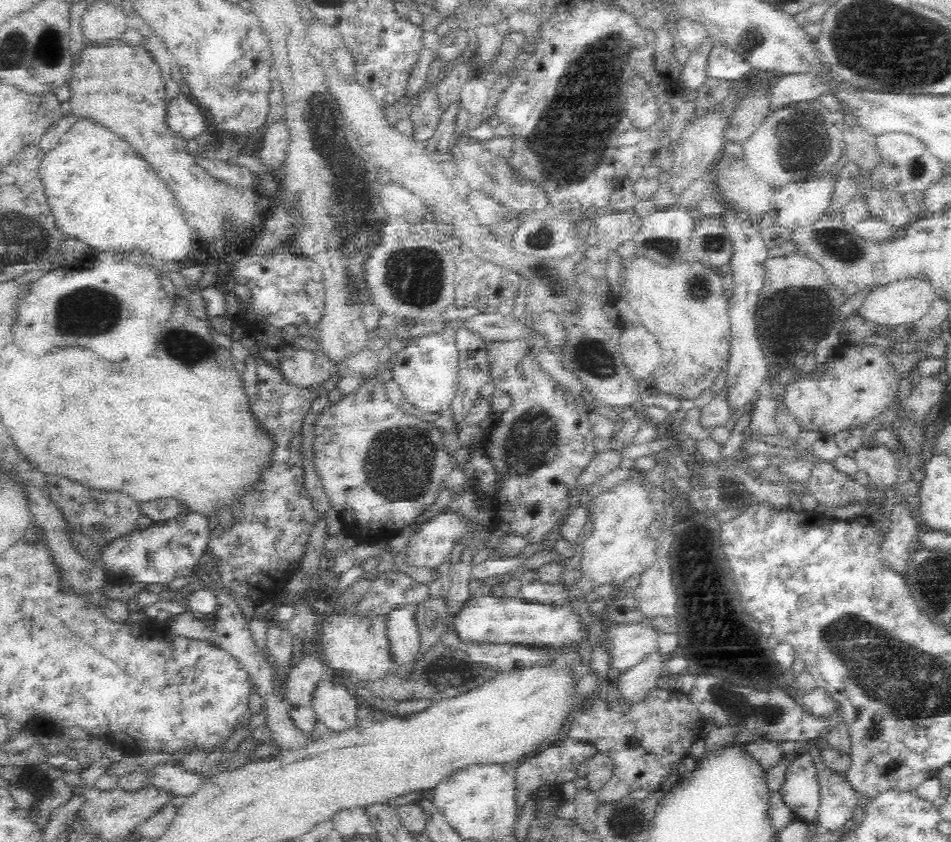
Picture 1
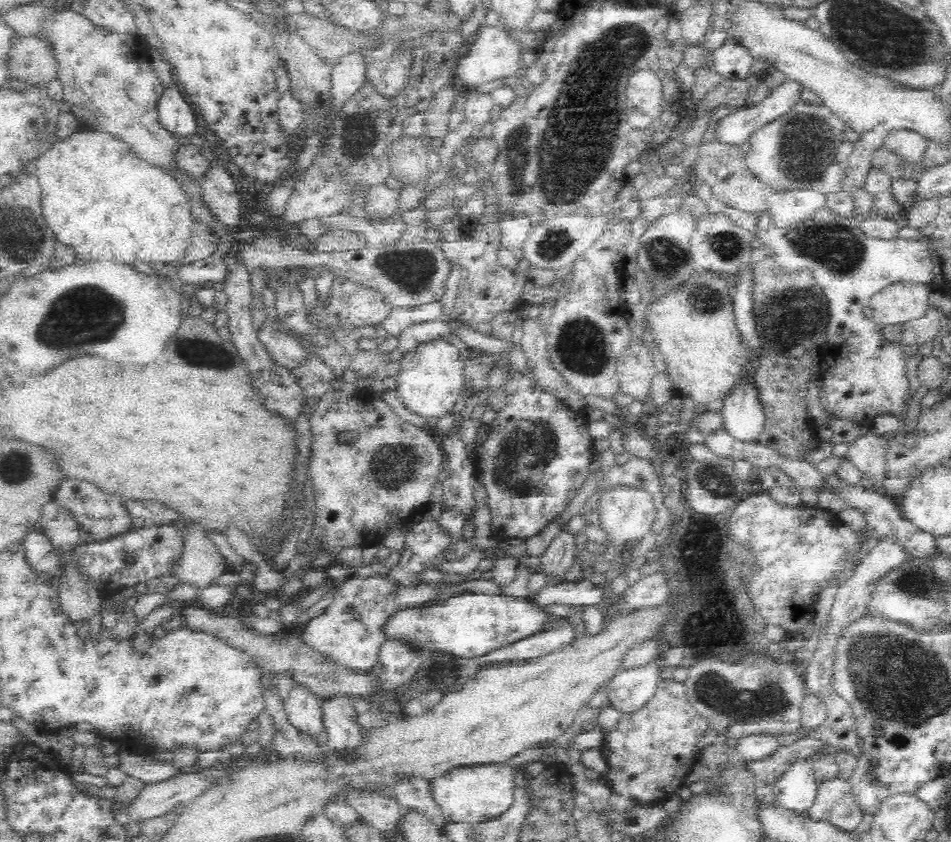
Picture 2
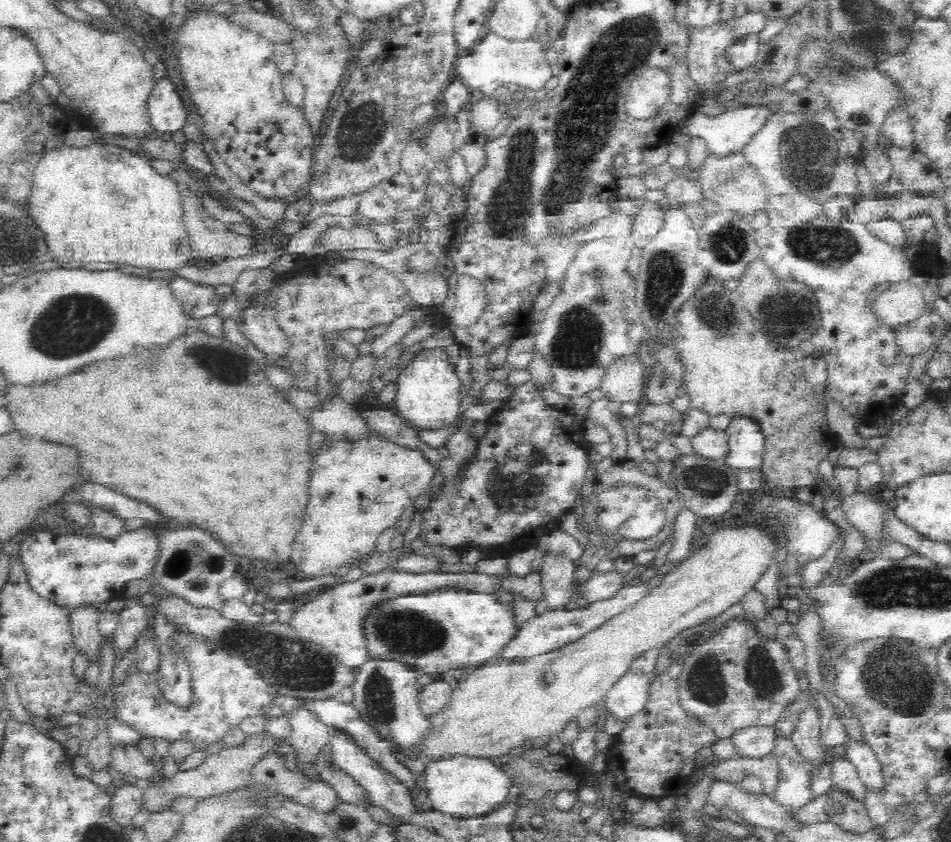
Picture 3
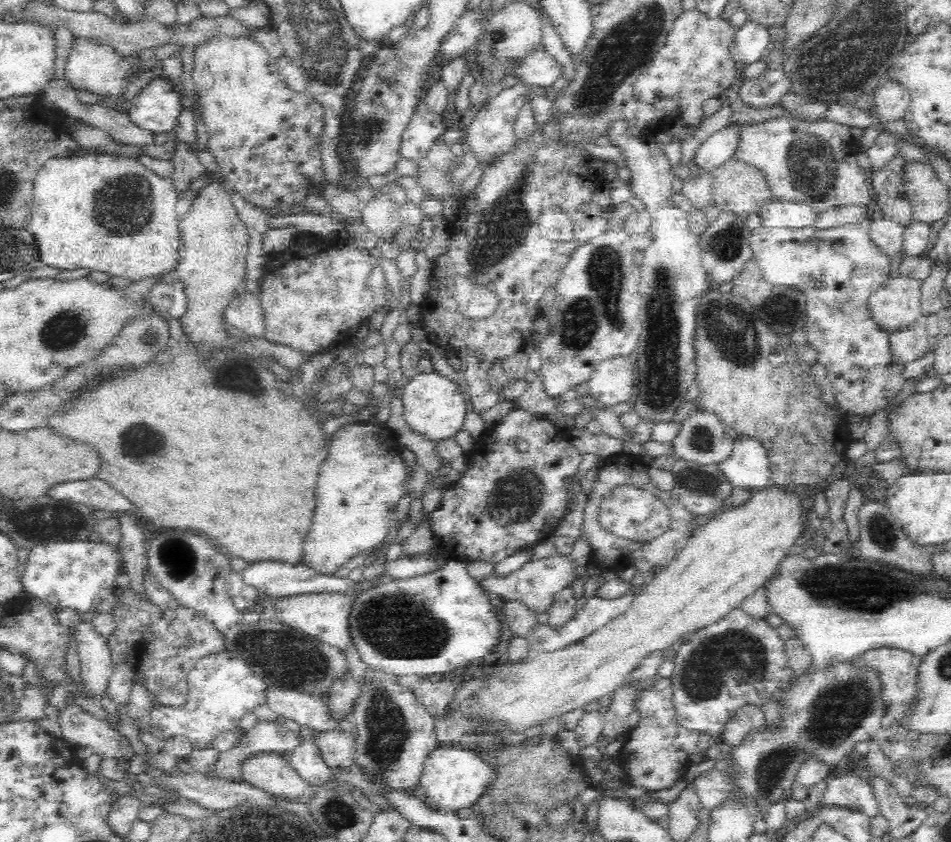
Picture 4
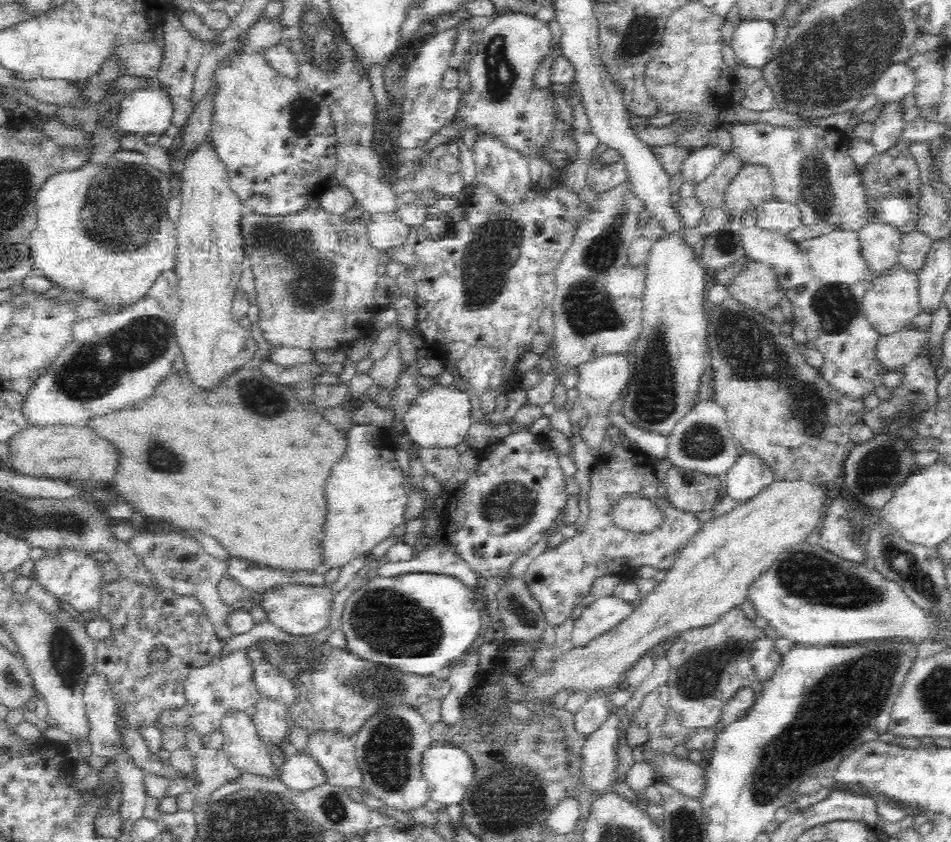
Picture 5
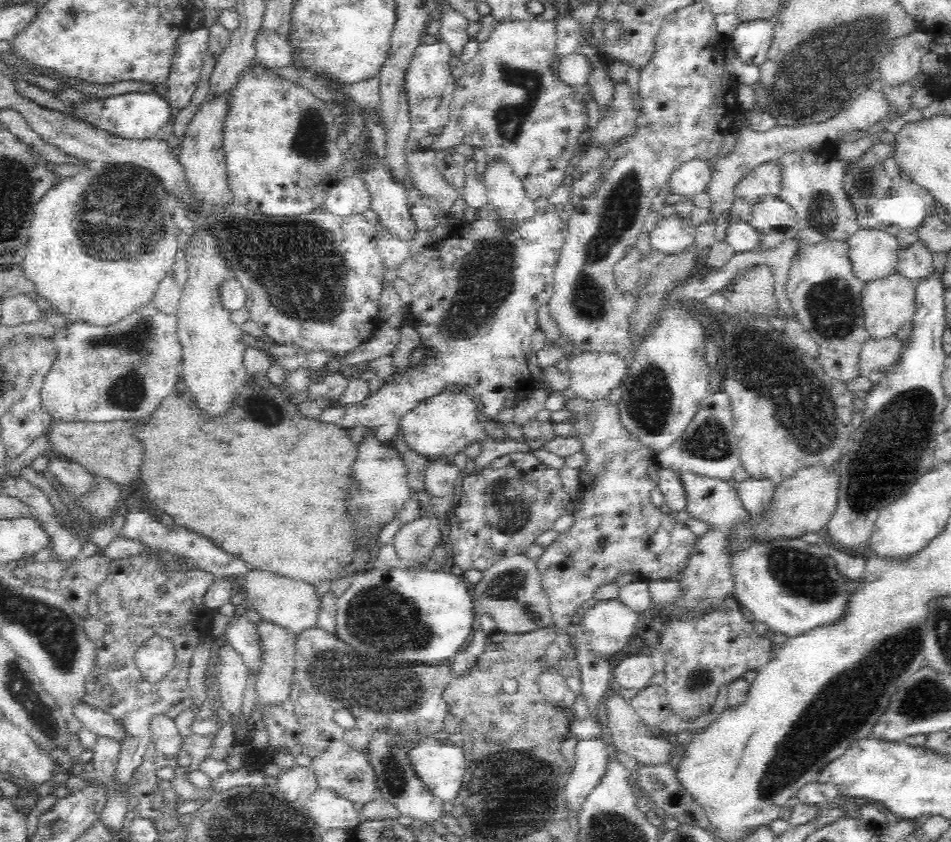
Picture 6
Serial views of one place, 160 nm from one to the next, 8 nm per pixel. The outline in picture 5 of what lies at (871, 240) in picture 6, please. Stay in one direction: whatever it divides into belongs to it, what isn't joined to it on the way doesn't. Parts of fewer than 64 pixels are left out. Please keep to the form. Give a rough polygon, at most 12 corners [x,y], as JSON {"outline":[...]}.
{"outline":[[886,223],[858,231],[876,276],[898,268],[901,234]]}

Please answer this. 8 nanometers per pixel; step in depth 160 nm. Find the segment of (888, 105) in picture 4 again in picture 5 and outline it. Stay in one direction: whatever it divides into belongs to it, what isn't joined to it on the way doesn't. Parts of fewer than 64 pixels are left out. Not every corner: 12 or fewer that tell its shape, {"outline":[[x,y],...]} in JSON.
{"outline":[[905,63],[890,67],[872,95],[885,106],[903,104],[916,86]]}

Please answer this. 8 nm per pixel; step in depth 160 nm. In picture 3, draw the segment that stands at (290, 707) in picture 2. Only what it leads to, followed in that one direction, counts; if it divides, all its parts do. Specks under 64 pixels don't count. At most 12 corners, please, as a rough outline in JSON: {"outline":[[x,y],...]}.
{"outline":[[310,707],[286,715],[298,768],[311,768],[329,728]]}

